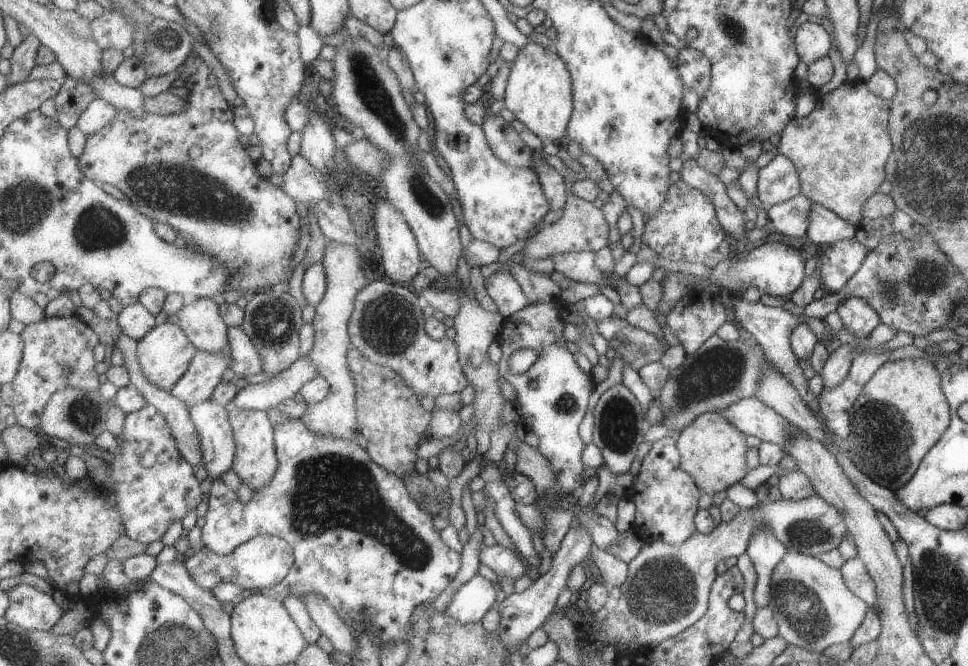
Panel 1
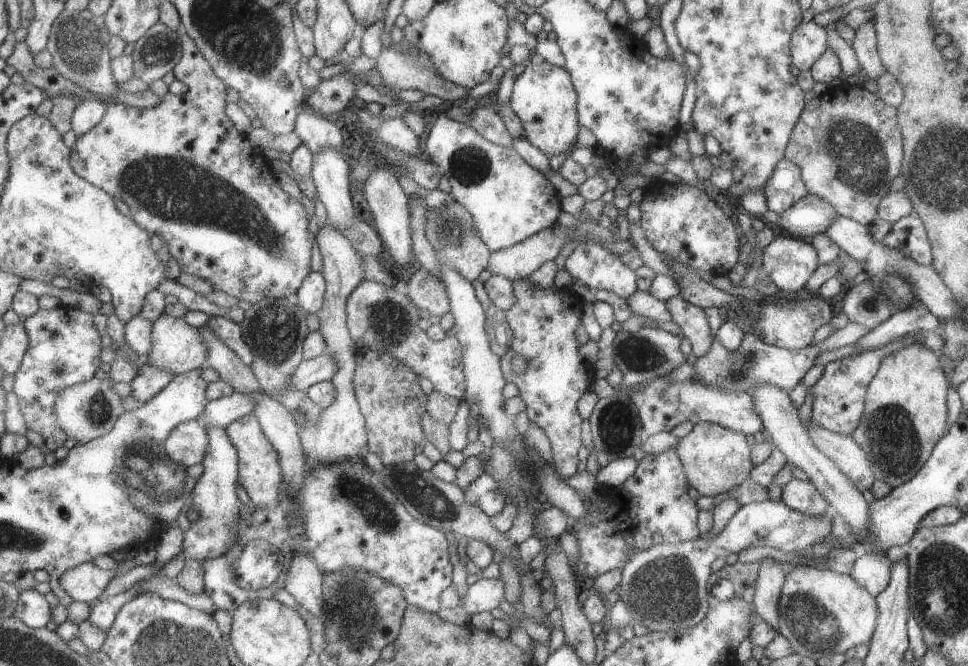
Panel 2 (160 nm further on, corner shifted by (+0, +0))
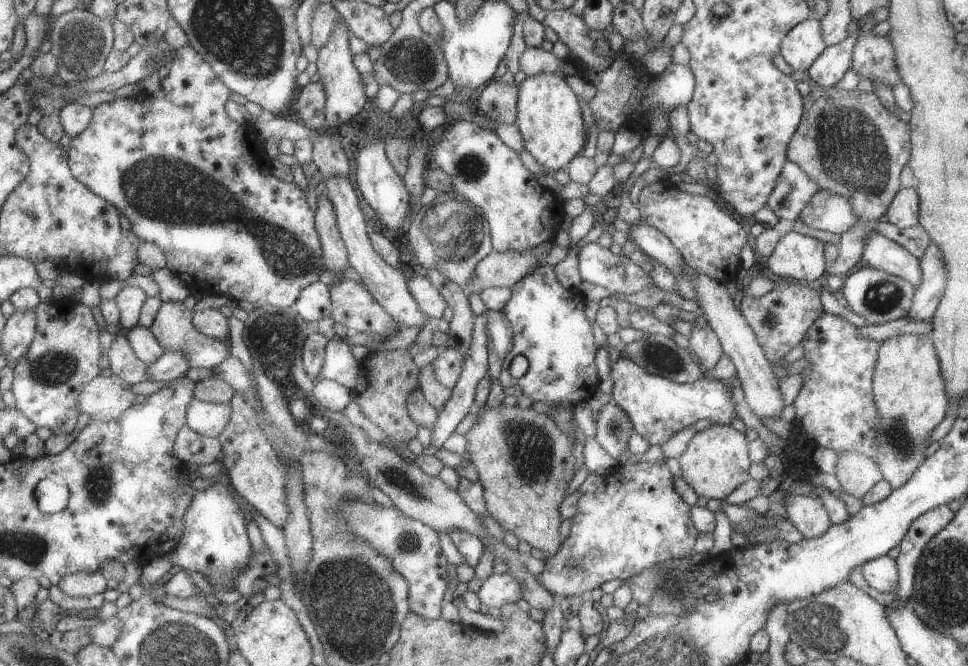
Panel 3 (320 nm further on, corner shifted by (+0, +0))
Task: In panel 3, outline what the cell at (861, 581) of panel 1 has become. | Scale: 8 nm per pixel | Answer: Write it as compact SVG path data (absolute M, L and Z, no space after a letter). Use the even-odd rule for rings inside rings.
M883 555L868 560L860 569L866 584L875 588L877 592L896 592L898 572L893 558Z

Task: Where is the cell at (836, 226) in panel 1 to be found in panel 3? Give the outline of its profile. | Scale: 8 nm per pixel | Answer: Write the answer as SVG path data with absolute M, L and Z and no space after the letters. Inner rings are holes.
M879 233L866 236L860 260L866 265L882 270L888 275L898 276L915 288L921 280L918 260L902 246L886 239Z

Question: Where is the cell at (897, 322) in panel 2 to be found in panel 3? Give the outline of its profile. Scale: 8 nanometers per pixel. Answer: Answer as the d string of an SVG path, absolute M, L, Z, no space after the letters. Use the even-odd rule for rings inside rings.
M931 240L917 260L921 280L914 288L910 311L905 317L922 321L931 319L937 305L941 302L945 290L946 268L942 254Z

